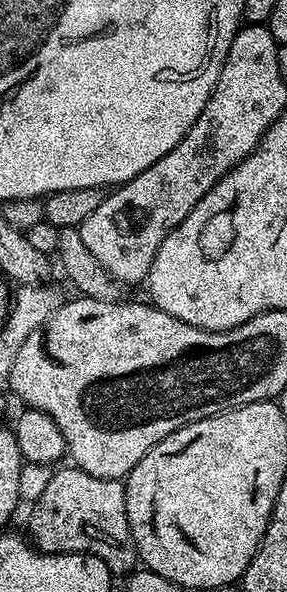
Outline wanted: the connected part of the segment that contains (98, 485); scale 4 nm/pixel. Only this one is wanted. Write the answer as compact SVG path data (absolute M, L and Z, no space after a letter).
M57 468L46 491L31 502L27 536L46 553L89 553L102 559L114 575L131 574L138 558L126 515L124 481L103 481L81 469L67 468Z

